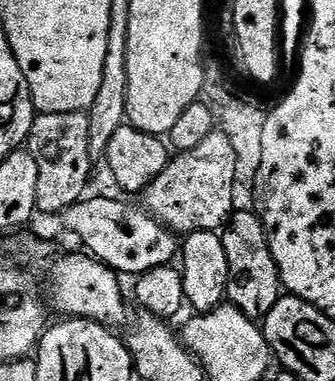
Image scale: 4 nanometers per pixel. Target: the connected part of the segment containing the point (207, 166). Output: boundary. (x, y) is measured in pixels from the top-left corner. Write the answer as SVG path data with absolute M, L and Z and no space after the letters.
M215 128L196 148L182 150L143 192L144 209L178 236L200 230L220 231L235 210L231 190L235 179L235 151L224 130Z

